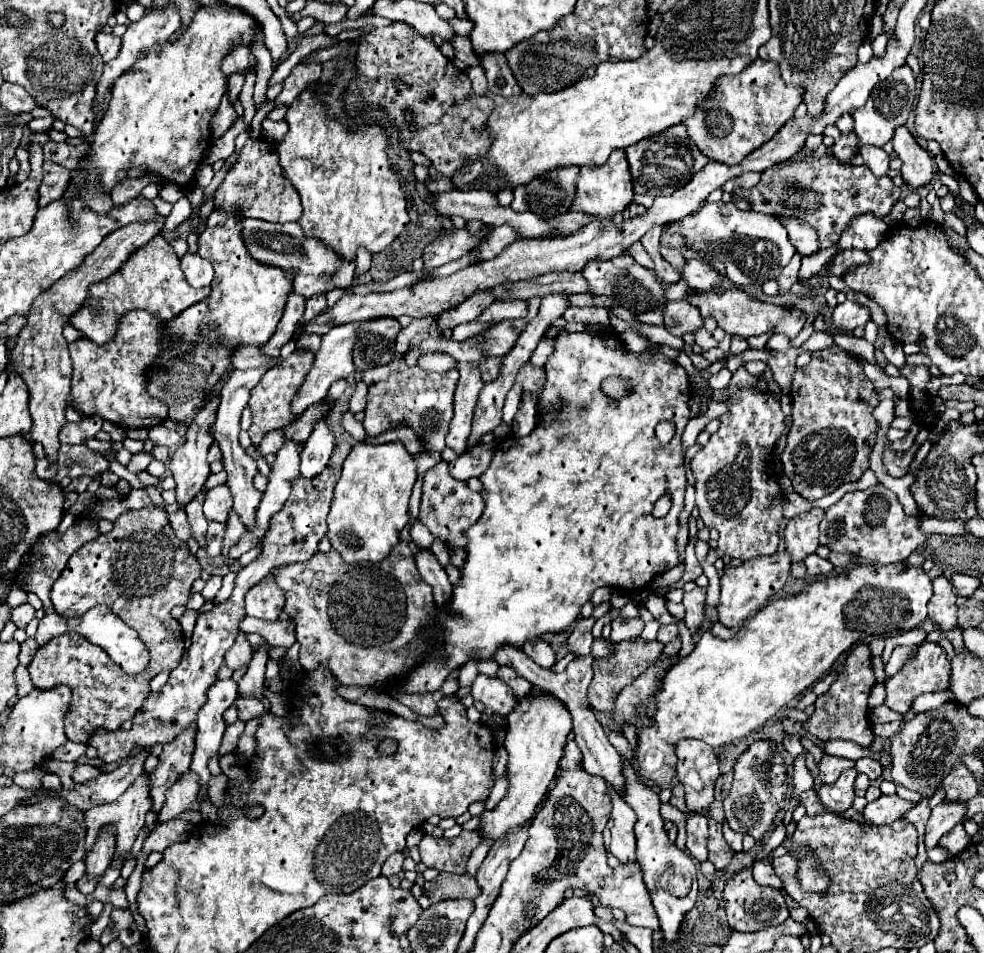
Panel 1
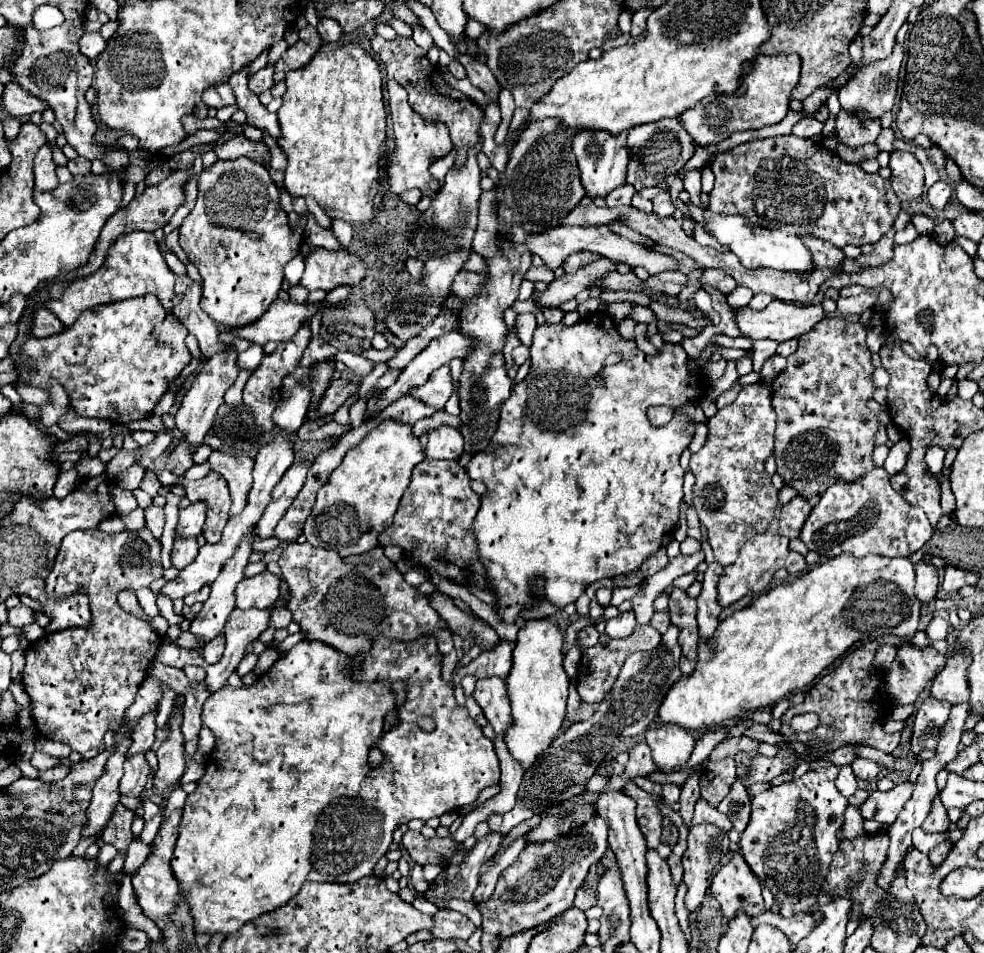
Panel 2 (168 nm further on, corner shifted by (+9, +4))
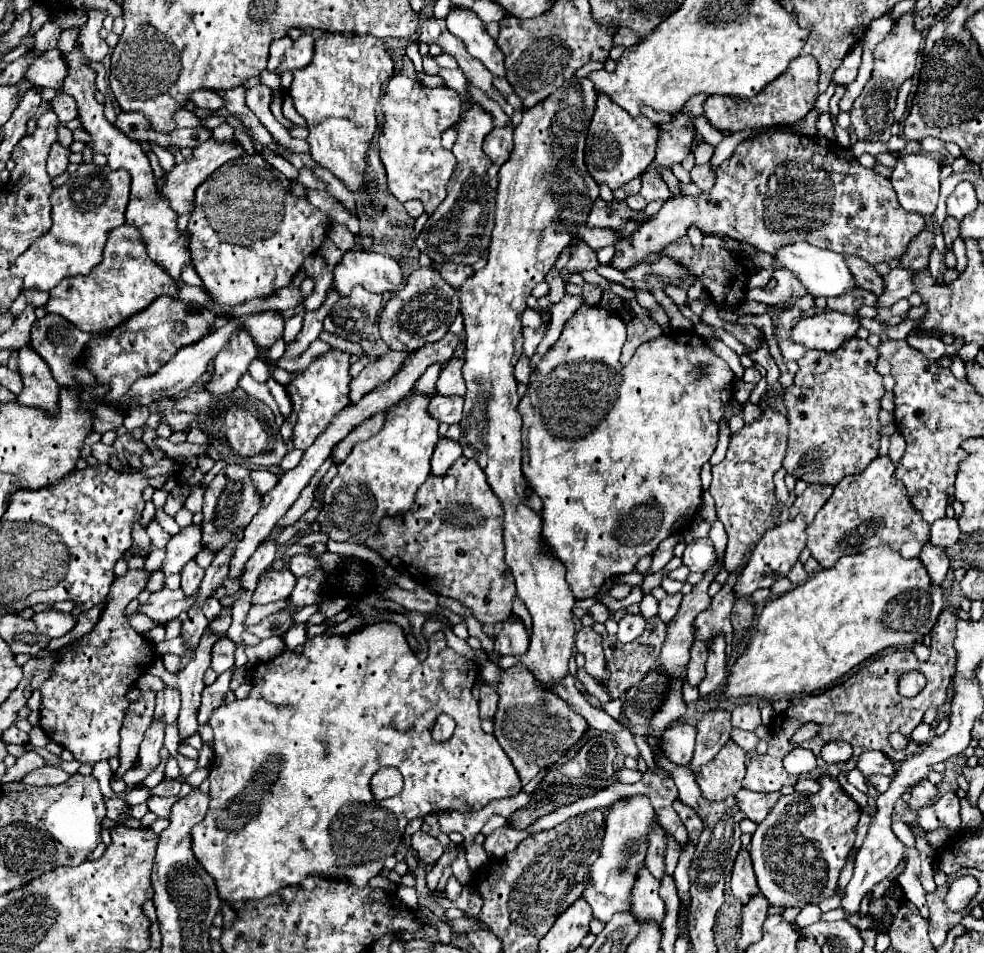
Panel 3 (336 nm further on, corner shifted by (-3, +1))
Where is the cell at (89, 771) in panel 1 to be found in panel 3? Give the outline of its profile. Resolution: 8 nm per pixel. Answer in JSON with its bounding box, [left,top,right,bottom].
[23,766,69,786]

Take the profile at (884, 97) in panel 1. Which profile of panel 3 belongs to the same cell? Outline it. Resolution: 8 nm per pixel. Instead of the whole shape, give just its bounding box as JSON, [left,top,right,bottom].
[873,10,921,84]

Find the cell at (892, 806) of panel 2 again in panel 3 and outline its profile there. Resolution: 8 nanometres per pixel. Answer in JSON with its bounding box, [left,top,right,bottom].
[907,780,939,810]

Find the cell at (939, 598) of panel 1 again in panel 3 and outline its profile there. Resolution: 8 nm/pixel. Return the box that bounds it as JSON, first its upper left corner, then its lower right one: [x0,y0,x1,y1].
[919,542,949,584]

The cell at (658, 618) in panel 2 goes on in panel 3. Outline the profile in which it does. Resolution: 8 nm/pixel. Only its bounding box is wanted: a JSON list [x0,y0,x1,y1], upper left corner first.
[659,594,683,622]

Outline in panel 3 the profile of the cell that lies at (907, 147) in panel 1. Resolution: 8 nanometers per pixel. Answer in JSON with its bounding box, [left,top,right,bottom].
[891,154,939,216]

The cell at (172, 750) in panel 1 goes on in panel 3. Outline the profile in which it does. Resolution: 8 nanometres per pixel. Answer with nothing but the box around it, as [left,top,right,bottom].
[197,670,233,724]

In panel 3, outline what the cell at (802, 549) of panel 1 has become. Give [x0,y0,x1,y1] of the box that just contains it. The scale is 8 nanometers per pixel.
[791,484,833,524]

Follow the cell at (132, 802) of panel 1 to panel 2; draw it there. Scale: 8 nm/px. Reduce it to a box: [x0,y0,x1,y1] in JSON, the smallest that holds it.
[119,753,149,797]

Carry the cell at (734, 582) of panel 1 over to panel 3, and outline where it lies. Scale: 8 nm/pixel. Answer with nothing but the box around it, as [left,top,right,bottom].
[735,516,807,598]

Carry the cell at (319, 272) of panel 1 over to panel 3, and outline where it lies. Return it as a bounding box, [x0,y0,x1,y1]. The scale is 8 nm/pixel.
[333,250,403,296]

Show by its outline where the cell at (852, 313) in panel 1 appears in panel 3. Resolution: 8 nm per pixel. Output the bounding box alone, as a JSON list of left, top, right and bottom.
[877,268,917,308]

